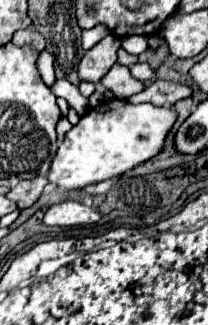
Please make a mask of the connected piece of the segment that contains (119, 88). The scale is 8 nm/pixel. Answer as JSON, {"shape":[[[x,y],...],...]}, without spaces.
{"shape":[[[119,63],[115,67],[111,67],[111,71],[101,79],[101,85],[105,89],[109,89],[117,99],[129,99],[131,95],[135,95],[135,93],[145,89],[145,83],[135,79],[129,73],[129,69],[119,65]]]}

